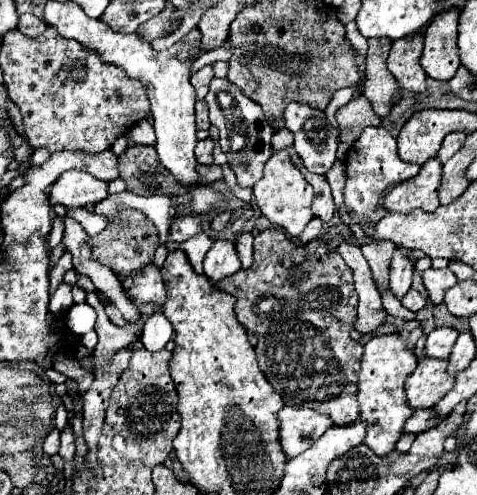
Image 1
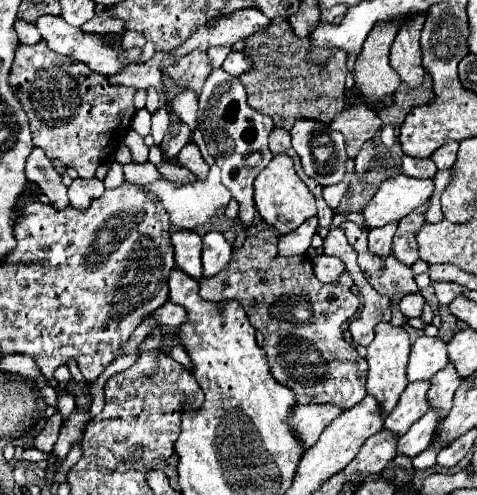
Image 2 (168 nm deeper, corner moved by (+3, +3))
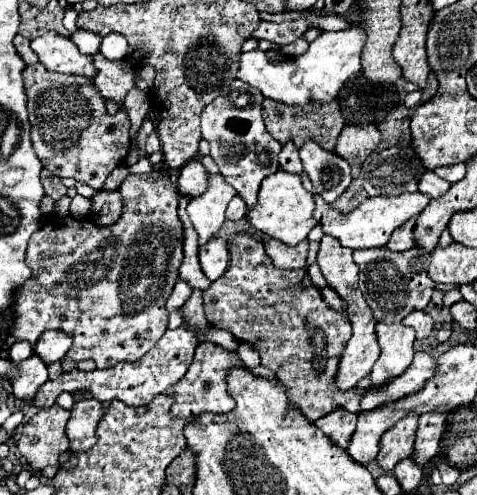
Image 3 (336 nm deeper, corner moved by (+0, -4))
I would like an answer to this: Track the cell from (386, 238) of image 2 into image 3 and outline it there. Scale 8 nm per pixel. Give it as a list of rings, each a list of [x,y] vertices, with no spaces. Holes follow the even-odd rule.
[[[409,219],[401,227],[397,227],[397,231],[393,231],[393,235],[391,235],[391,239],[385,247],[389,251],[407,251],[407,249],[411,249],[413,247],[413,223],[415,223],[415,219]]]

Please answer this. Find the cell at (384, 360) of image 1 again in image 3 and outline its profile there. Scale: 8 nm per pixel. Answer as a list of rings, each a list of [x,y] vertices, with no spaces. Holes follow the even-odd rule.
[[[377,323],[377,341],[381,355],[371,371],[371,387],[383,387],[397,375],[401,375],[413,361],[415,331],[403,323]]]

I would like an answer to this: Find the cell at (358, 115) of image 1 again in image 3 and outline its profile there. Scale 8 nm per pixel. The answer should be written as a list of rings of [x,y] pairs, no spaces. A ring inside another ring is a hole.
[[[369,123],[369,125],[345,125],[343,131],[339,133],[335,153],[341,155],[345,161],[349,161],[349,165],[353,169],[353,177],[357,177],[363,161],[367,159],[367,155],[373,149],[377,149],[379,141],[381,141],[381,133],[373,123]]]

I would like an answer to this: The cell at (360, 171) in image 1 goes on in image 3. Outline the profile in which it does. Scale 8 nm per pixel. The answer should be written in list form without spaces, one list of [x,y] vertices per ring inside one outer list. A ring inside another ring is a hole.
[[[425,171],[425,175],[421,175],[421,179],[419,179],[419,191],[429,195],[431,199],[441,197],[449,187],[451,187],[451,183],[437,177],[433,171]]]

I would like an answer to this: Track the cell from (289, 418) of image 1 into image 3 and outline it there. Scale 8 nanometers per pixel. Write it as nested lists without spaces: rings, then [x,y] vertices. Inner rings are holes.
[[[337,409],[321,419],[317,419],[317,427],[331,439],[331,443],[339,445],[341,449],[347,447],[357,423],[357,413],[349,413],[345,409]]]

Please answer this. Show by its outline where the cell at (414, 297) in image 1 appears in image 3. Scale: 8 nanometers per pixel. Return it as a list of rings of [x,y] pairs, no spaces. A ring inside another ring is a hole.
[[[411,311],[411,313],[403,319],[403,325],[413,327],[413,329],[417,331],[417,339],[427,337],[427,335],[433,331],[433,327],[435,327],[431,315],[425,313],[425,311]]]

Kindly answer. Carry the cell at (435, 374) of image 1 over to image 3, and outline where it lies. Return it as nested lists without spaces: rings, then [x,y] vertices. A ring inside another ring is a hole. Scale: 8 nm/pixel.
[[[407,415],[405,419],[399,419],[389,431],[383,433],[377,461],[385,471],[391,471],[397,461],[405,459],[413,451],[417,419],[419,415]]]

